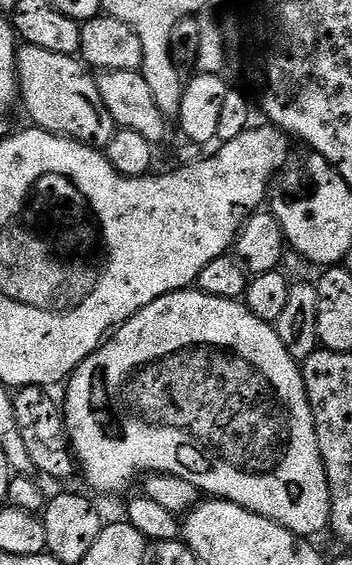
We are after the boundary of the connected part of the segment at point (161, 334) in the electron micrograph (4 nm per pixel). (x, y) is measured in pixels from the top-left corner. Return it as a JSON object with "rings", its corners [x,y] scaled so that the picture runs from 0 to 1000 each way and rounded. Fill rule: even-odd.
{"rings":[[[554,508],[531,512],[509,512],[500,519],[483,522],[460,522],[460,529],[438,529],[438,536],[426,536],[426,543],[403,543],[403,550],[392,550],[369,563],[355,575],[341,577],[298,602],[284,616],[264,621],[233,644],[227,644],[205,665],[188,676],[193,690],[182,696],[182,710],[176,703],[176,729],[182,733],[182,754],[193,765],[193,782],[205,786],[205,804],[216,807],[216,821],[224,835],[239,837],[239,844],[276,865],[284,873],[330,873],[338,865],[364,865],[375,858],[375,850],[386,842],[426,837],[480,837],[483,841],[506,841],[506,848],[528,848],[528,855],[551,855],[551,862],[563,862],[571,874],[588,876],[602,883],[628,887],[662,887],[668,894],[685,894],[690,901],[707,901],[716,908],[744,912],[756,919],[767,919],[778,926],[790,926],[801,933],[813,933],[824,940],[835,940],[849,950],[895,952],[895,943],[923,942],[932,936],[932,920],[938,919],[938,855],[926,841],[926,827],[915,819],[915,798],[903,798],[903,770],[898,768],[898,750],[892,749],[892,735],[881,727],[881,713],[869,699],[869,685],[864,683],[864,664],[858,658],[855,641],[830,634],[824,621],[813,621],[813,607],[801,607],[801,600],[790,600],[790,586],[781,573],[733,565],[733,558],[722,558],[707,550],[702,538],[690,531],[662,529],[656,526],[611,526],[594,519],[571,519]]]}

